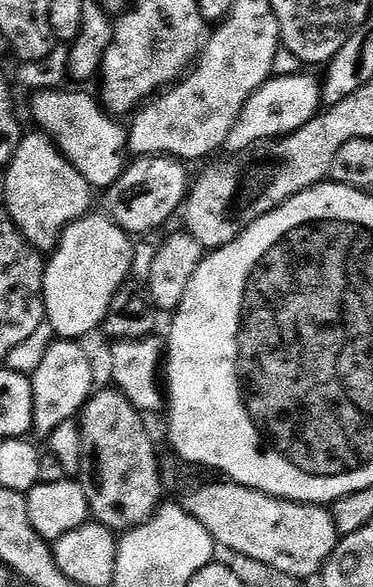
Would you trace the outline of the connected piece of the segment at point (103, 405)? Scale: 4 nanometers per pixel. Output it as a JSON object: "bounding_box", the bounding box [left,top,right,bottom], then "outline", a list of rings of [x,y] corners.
{"bounding_box":[78,389,166,533],"outline":[[[115,389],[97,390],[84,404],[84,410],[78,416],[82,433],[82,463],[78,481],[86,493],[91,518],[117,533],[148,523],[166,499],[164,483],[160,480],[160,463],[156,460],[156,447],[148,436],[144,419],[145,416],[136,410],[134,404],[121,391]]]}

